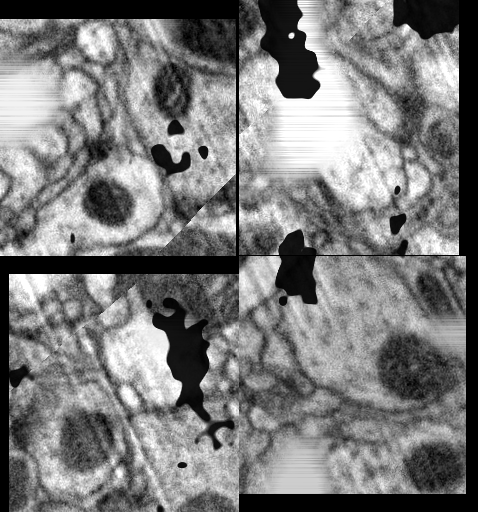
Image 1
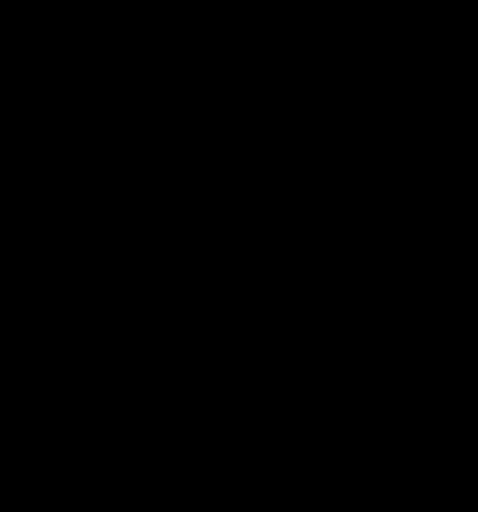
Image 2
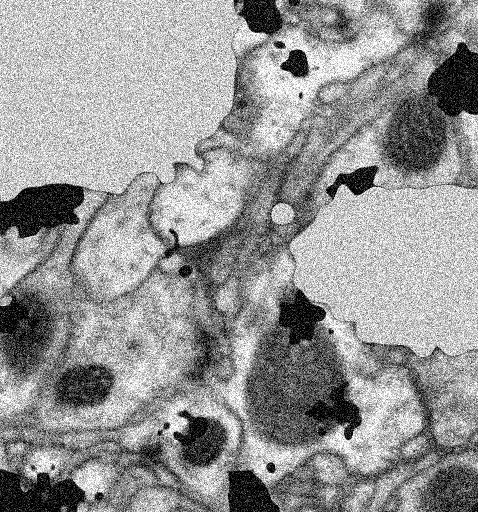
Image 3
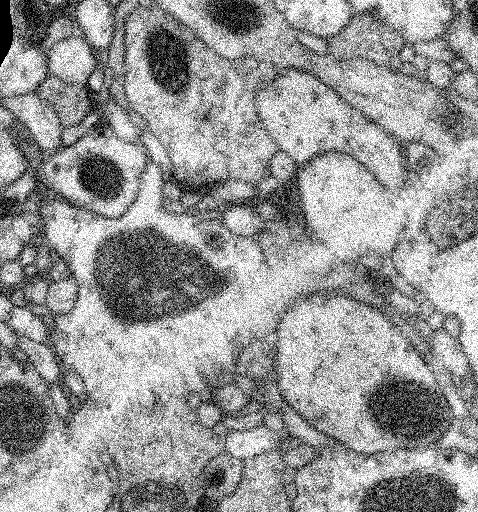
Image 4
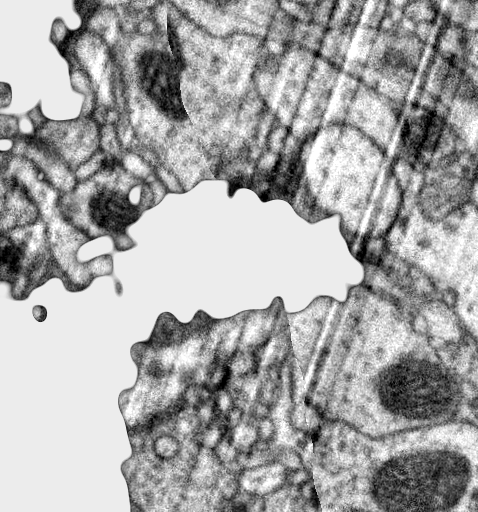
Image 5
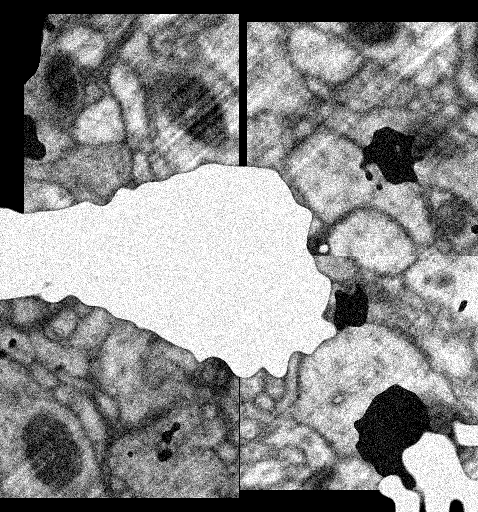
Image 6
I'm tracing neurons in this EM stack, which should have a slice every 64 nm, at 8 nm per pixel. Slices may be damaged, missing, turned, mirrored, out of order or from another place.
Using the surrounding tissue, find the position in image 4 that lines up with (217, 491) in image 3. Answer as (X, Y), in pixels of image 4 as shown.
(51, 185)

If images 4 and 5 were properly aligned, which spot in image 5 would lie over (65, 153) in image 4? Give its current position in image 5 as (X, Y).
(76, 190)

